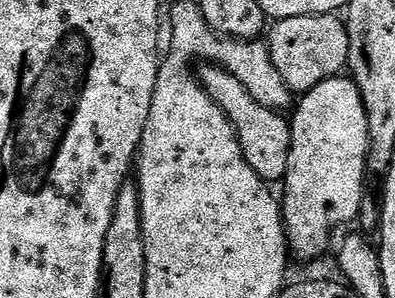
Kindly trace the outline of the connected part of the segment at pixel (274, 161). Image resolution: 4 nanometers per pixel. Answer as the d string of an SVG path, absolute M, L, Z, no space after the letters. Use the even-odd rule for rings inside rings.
M208 62L202 63L200 68L201 84L207 90L210 98L229 115L229 120L239 138L239 146L243 150L243 158L247 158L247 166L251 166L251 170L255 170L255 174L259 174L261 180L284 181L291 158L293 129L290 121L286 117L284 120L277 113L280 111L276 107L259 103L247 90L247 86L243 86L243 82L239 82L239 78L235 78L235 74L231 74L227 69Z

